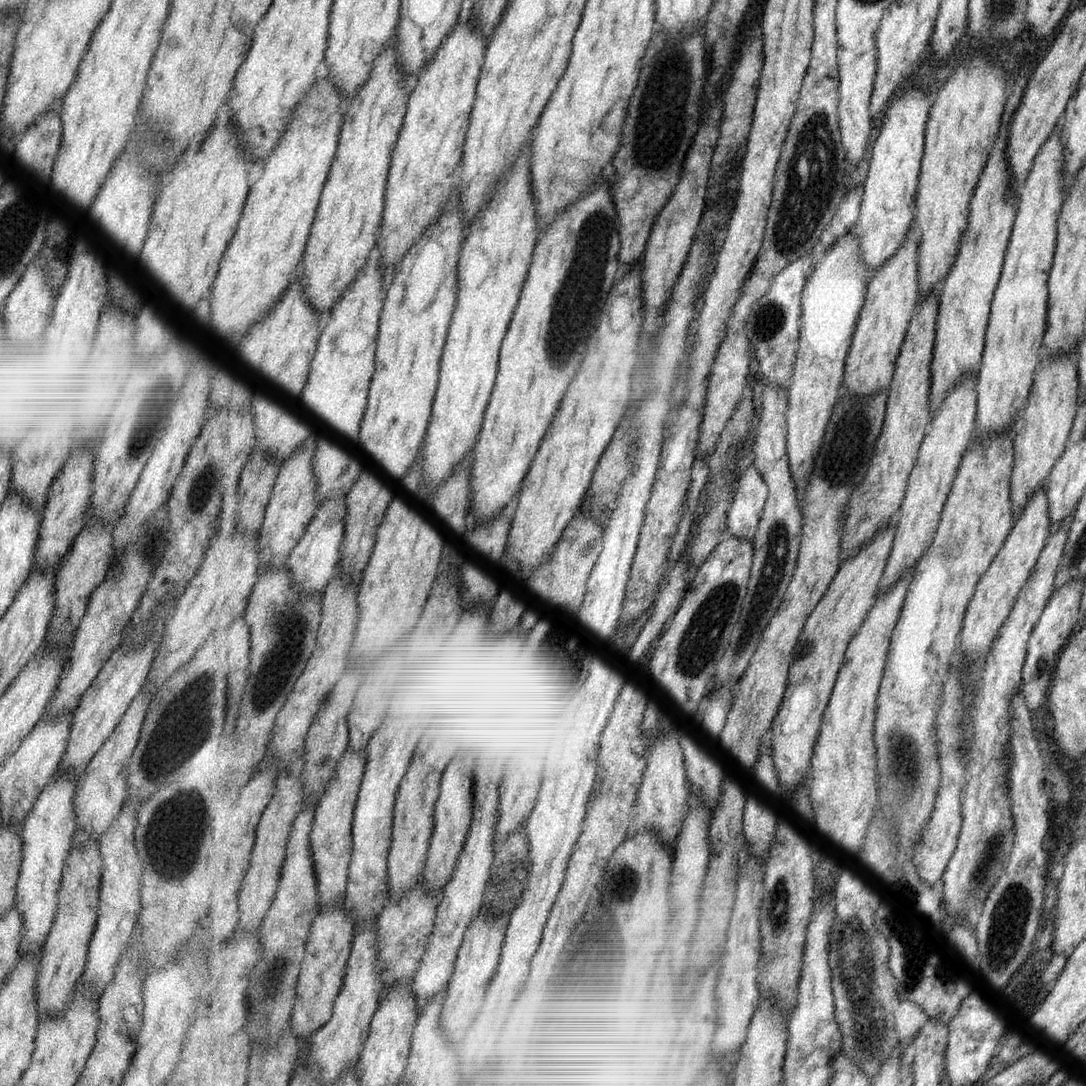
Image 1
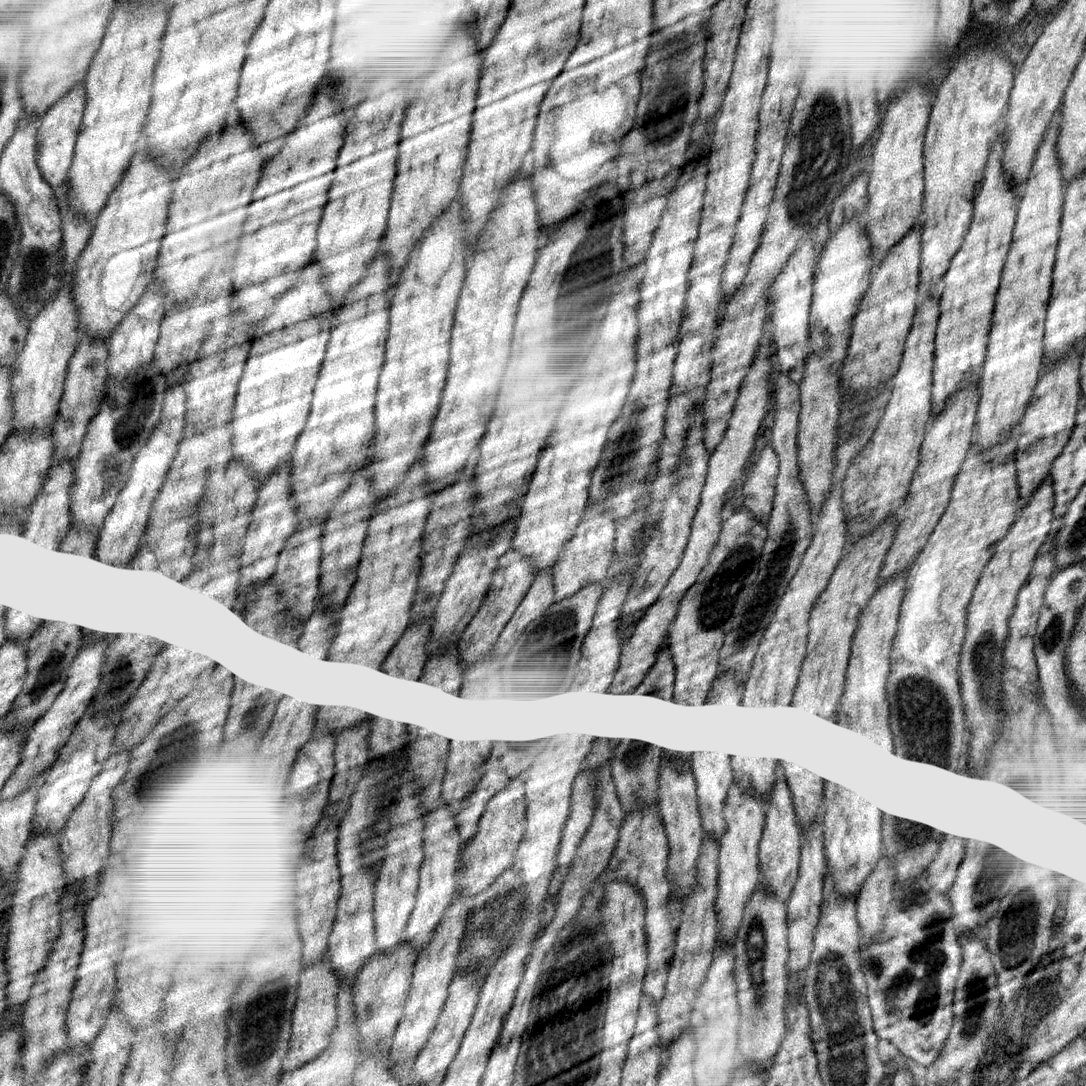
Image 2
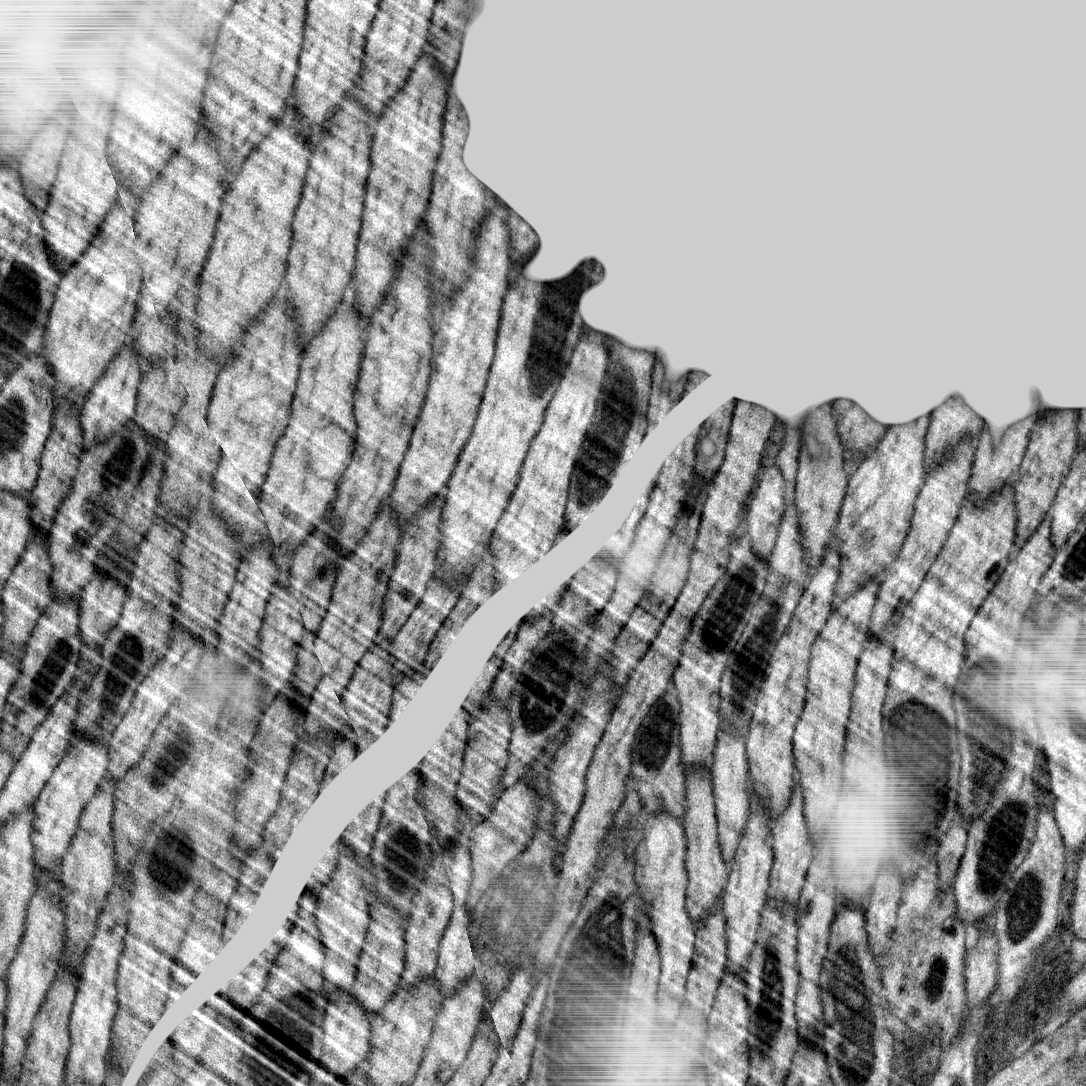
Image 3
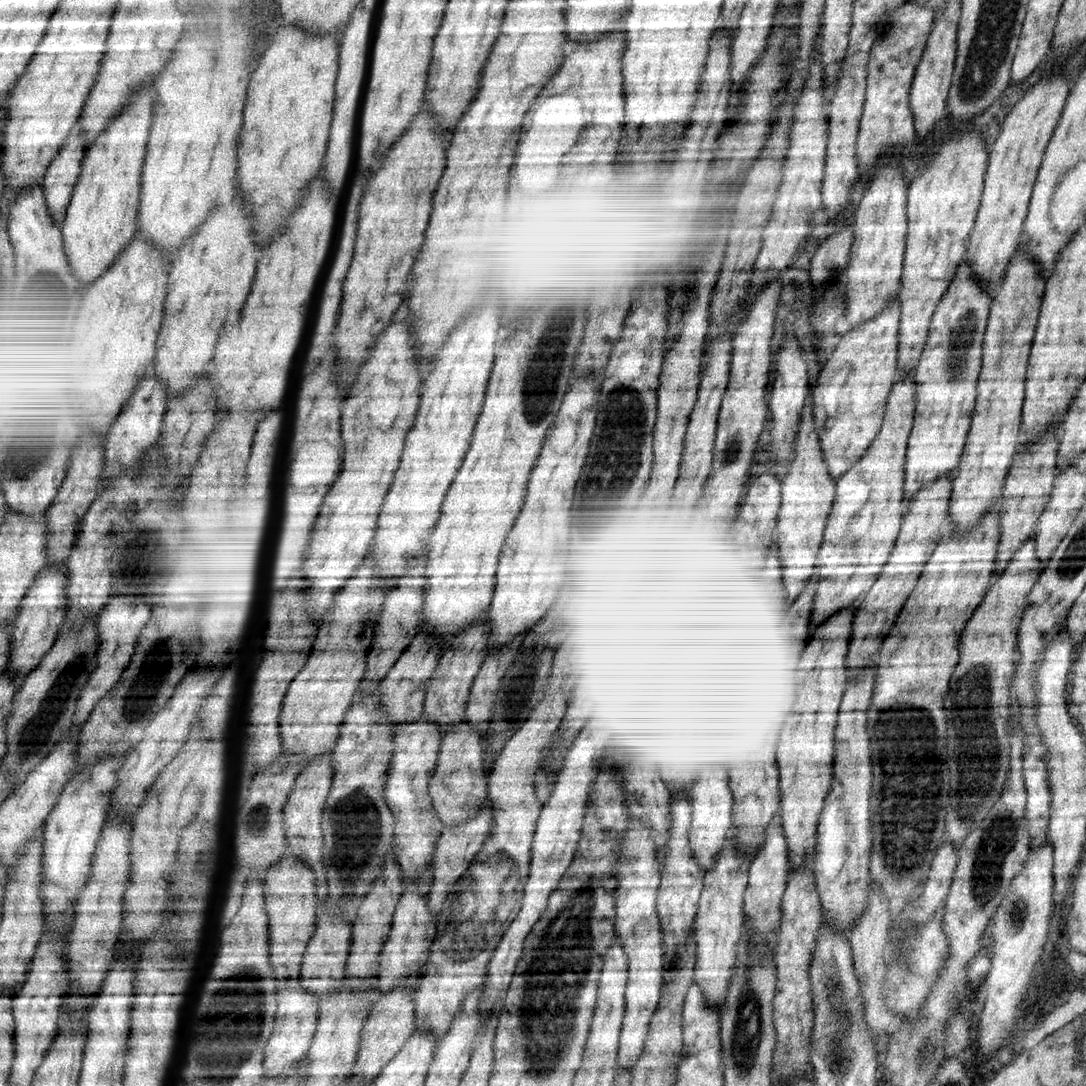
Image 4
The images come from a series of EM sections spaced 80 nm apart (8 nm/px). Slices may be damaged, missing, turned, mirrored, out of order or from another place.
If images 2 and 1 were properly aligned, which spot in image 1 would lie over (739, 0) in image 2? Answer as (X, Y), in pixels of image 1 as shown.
(731, 28)

